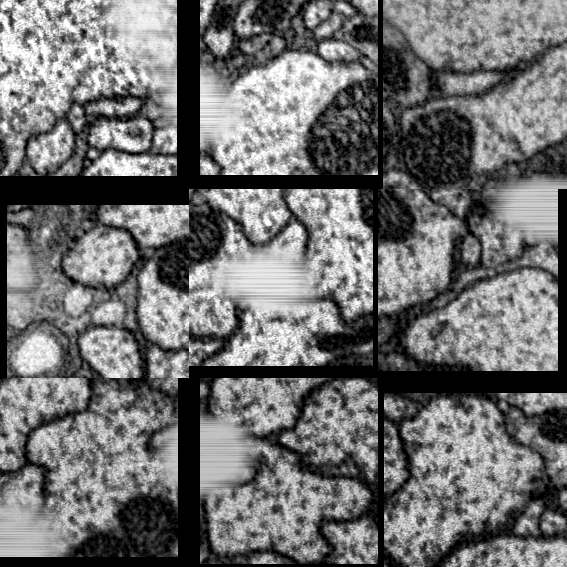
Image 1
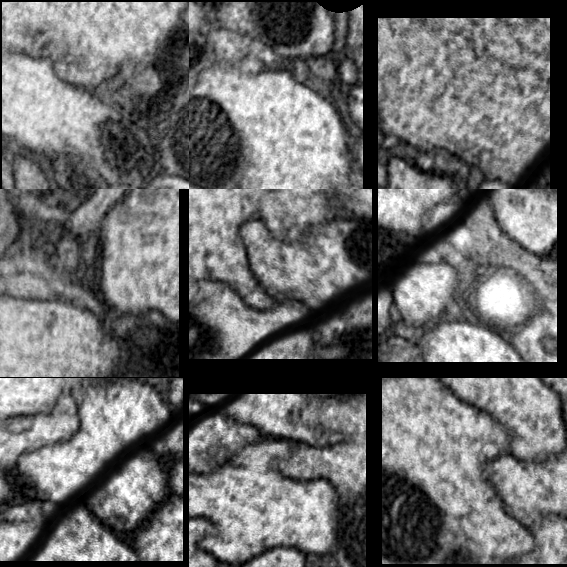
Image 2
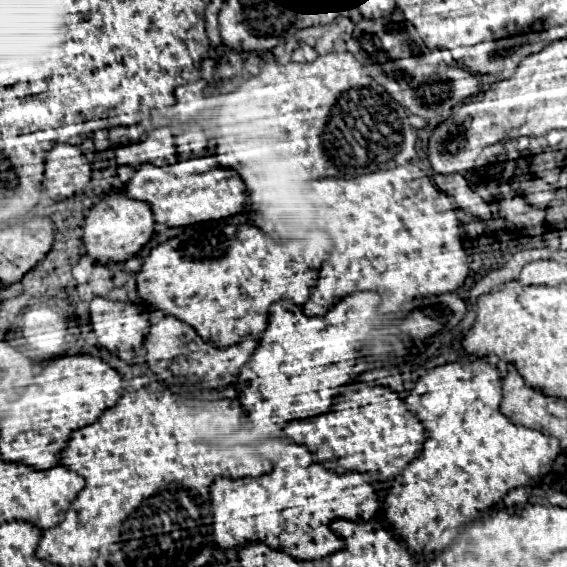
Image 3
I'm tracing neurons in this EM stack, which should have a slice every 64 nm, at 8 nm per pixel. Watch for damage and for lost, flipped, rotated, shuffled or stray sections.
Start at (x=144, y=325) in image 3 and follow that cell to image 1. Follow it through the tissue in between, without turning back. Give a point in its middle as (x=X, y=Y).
(x=114, y=353)

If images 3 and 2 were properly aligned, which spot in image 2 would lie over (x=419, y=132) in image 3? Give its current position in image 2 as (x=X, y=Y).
(x=154, y=141)

